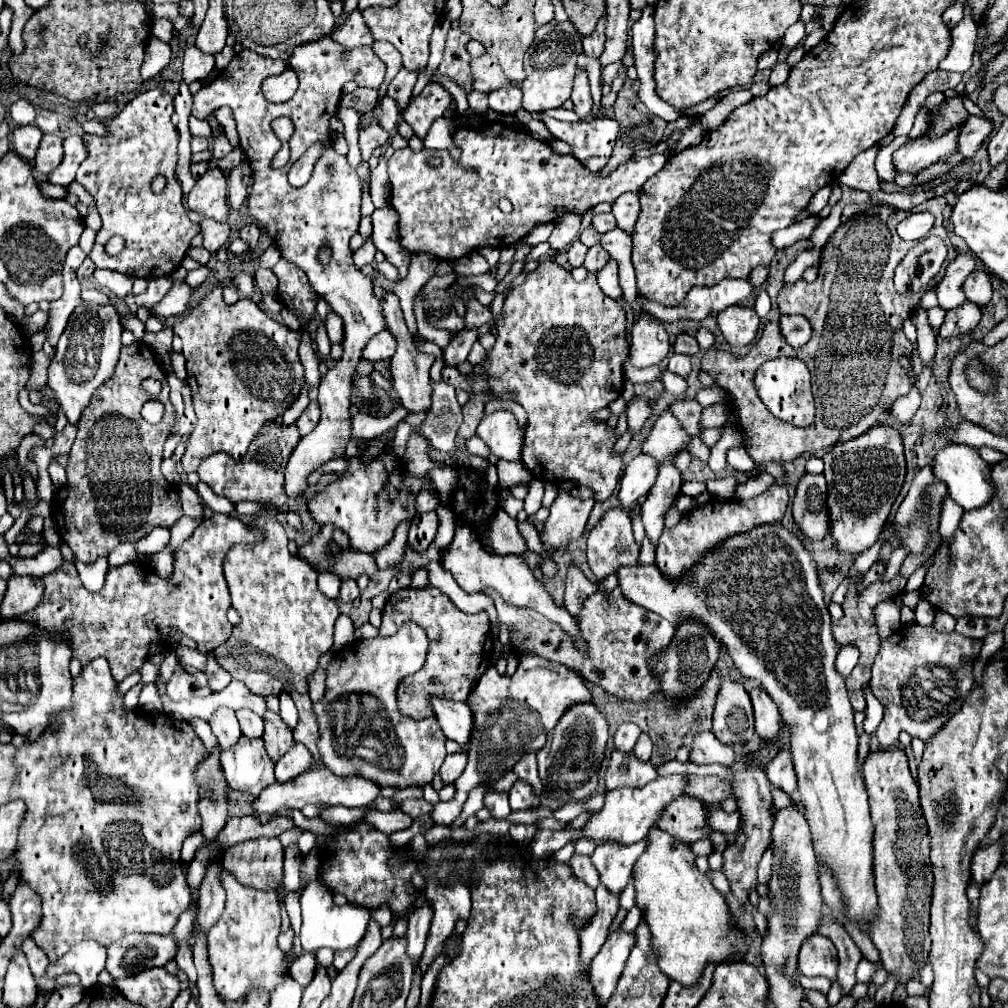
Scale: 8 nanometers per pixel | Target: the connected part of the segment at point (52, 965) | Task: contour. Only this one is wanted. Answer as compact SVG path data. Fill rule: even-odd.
M83 940L71 948L63 958L49 962L47 976L59 978L61 974L77 974L81 976L81 984L85 988L93 988L97 984L97 974L105 968L107 950L103 944L93 940Z

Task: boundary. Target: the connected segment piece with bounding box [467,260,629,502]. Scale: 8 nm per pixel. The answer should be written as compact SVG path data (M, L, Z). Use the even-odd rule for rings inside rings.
M545 260L539 270L529 272L525 284L515 286L505 298L503 318L495 322L495 330L495 346L489 348L485 360L475 364L473 372L467 374L469 388L473 390L477 376L485 376L487 392L495 398L507 392L515 394L517 404L527 412L521 460L535 478L553 484L573 482L587 486L593 490L595 500L607 500L621 478L623 454L615 452L619 440L615 428L607 426L607 422L593 420L593 414L617 400L623 390L621 362L629 352L629 344L625 340L625 312L621 304L599 290L595 274L589 274L585 282L575 282L571 272Z

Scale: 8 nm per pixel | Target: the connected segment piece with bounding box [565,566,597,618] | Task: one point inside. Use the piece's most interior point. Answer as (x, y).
(578, 589)

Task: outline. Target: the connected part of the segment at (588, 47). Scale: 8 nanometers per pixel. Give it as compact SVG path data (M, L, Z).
M599 18L595 30L583 36L583 50L587 52L587 56L599 58L603 52L603 40L605 40L605 18Z

